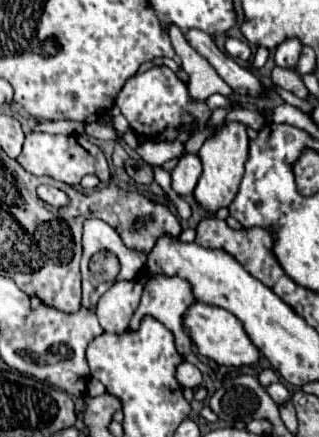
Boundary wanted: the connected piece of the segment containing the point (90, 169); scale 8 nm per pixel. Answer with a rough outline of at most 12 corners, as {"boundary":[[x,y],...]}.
{"boundary":[[28,133],[18,163],[32,175],[108,183],[104,153],[82,135]]}

